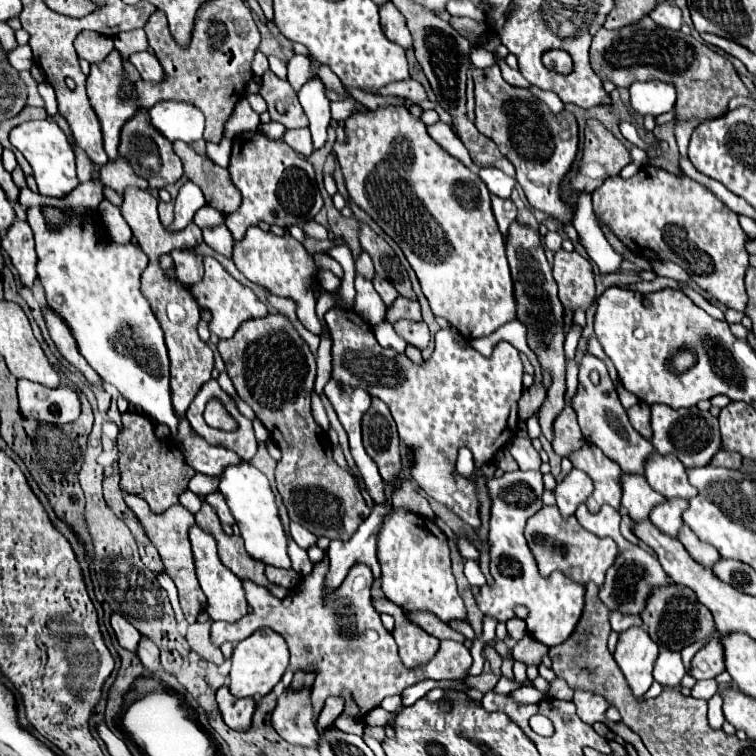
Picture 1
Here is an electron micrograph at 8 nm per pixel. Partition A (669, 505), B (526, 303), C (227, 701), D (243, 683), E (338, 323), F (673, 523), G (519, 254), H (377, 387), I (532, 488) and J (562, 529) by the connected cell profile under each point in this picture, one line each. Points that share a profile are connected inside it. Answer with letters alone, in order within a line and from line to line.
A F
B G
C
D
E H
I
J

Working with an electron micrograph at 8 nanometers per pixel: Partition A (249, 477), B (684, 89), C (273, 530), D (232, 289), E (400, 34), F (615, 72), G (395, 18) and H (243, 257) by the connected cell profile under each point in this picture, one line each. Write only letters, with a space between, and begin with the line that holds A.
A C
B F
D
E G
H

